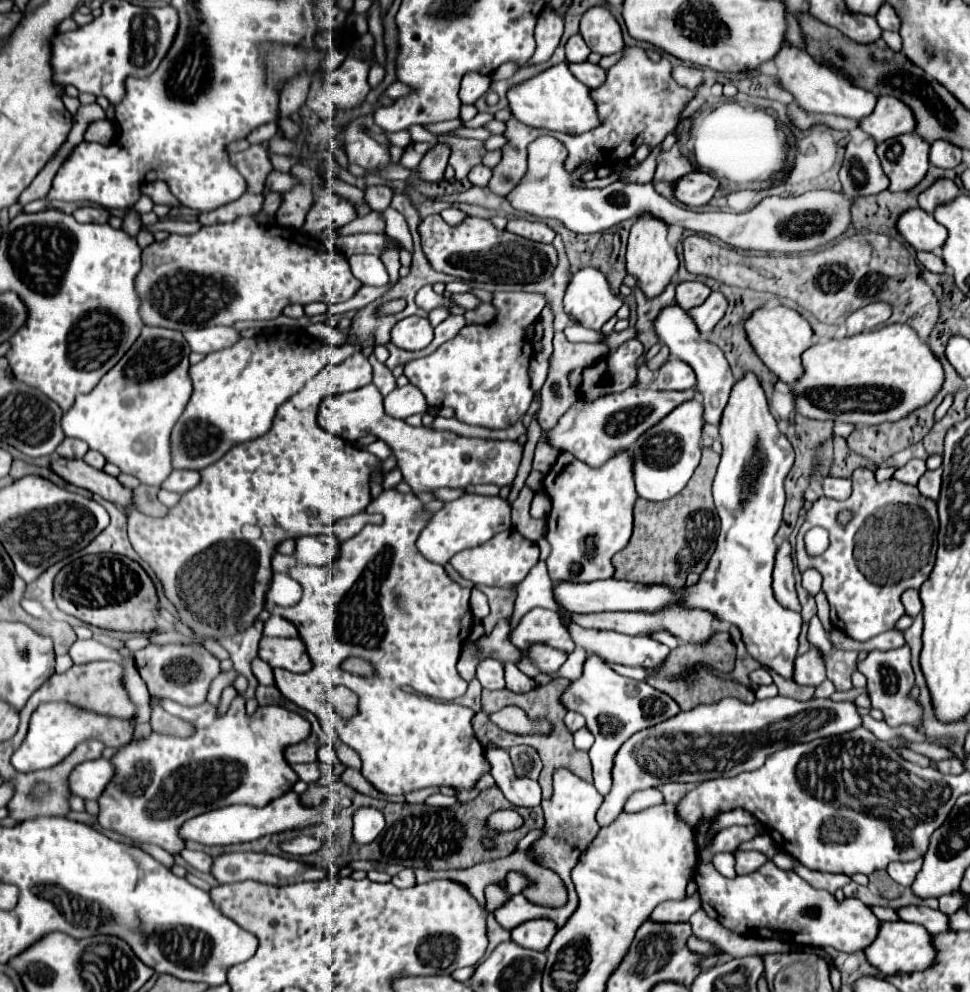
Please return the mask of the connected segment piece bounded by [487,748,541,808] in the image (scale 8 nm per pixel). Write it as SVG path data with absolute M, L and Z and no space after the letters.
M487 748L487 760L491 762L491 776L495 778L495 784L503 792L503 796L513 806L539 806L541 804L541 788L535 780L519 778L515 774L515 768L511 766L509 752L503 748L489 750Z

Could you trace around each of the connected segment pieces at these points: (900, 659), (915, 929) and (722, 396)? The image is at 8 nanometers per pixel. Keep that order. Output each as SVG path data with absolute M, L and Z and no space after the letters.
M901 646L897 650L873 650L869 652L869 656L859 662L859 672L865 674L867 678L867 690L869 690L869 698L871 698L871 706L881 710L885 714L885 722L889 726L901 726L901 724L911 724L911 726L919 726L921 720L921 706L915 704L915 700L907 698L907 692L913 688L913 670L911 670L911 654L909 654L909 646Z
M883 922L879 936L875 942L865 950L867 960L885 976L895 976L895 974L911 974L919 970L927 970L935 964L937 952L933 946L933 936L919 924L907 924L907 922Z
M671 304L671 306L665 306L661 308L661 312L657 314L657 318L653 320L653 328L655 328L655 334L659 336L659 340L663 344L669 346L671 350L671 356L687 362L695 374L697 374L697 388L701 392L701 398L703 398L703 406L705 406L705 420L709 424L719 424L721 420L721 412L727 404L727 398L729 398L729 392L731 392L731 386L735 382L733 374L731 374L731 368L727 366L727 360L723 356L723 352L711 344L709 340L703 340L693 318L683 310L679 308L677 304Z

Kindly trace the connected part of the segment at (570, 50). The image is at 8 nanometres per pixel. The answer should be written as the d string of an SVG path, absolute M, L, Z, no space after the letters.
M575 34L575 36L569 38L569 42L567 42L567 46L565 46L565 52L567 52L567 62L569 62L569 64L585 62L587 56L591 54L591 50L587 48L585 40L583 40L579 34Z

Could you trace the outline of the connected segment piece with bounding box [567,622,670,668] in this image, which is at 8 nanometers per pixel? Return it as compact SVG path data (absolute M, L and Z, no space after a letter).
M575 622L567 624L573 642L585 648L589 654L599 654L607 662L617 662L625 666L657 666L670 653L670 649L653 640L641 636L623 636L607 630L589 630Z

